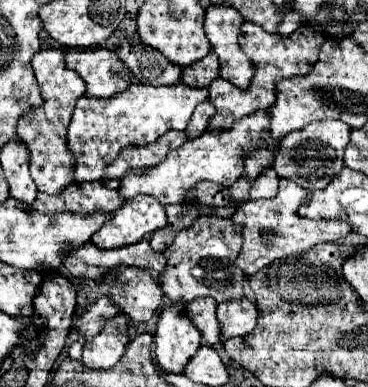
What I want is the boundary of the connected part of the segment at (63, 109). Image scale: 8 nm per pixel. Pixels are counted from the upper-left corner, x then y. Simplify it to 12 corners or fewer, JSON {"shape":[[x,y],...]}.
{"shape":[[39,50],[31,64],[43,104],[17,134],[31,144],[39,192],[73,182],[65,134],[85,82],[65,52]]}

